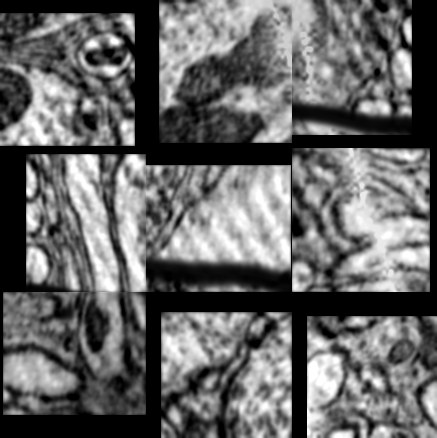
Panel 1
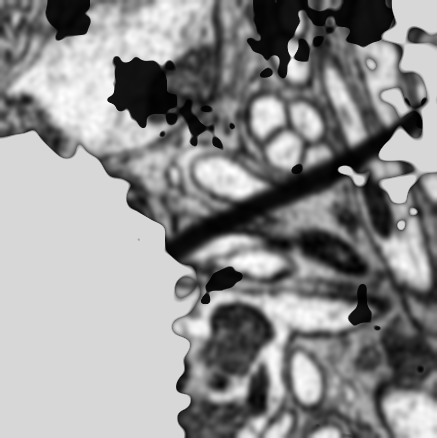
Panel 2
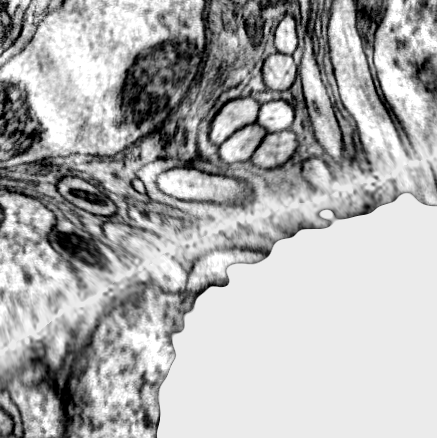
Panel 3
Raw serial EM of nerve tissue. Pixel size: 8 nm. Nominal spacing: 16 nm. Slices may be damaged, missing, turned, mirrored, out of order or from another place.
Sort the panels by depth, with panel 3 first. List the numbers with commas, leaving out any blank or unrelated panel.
3, 2, 1

